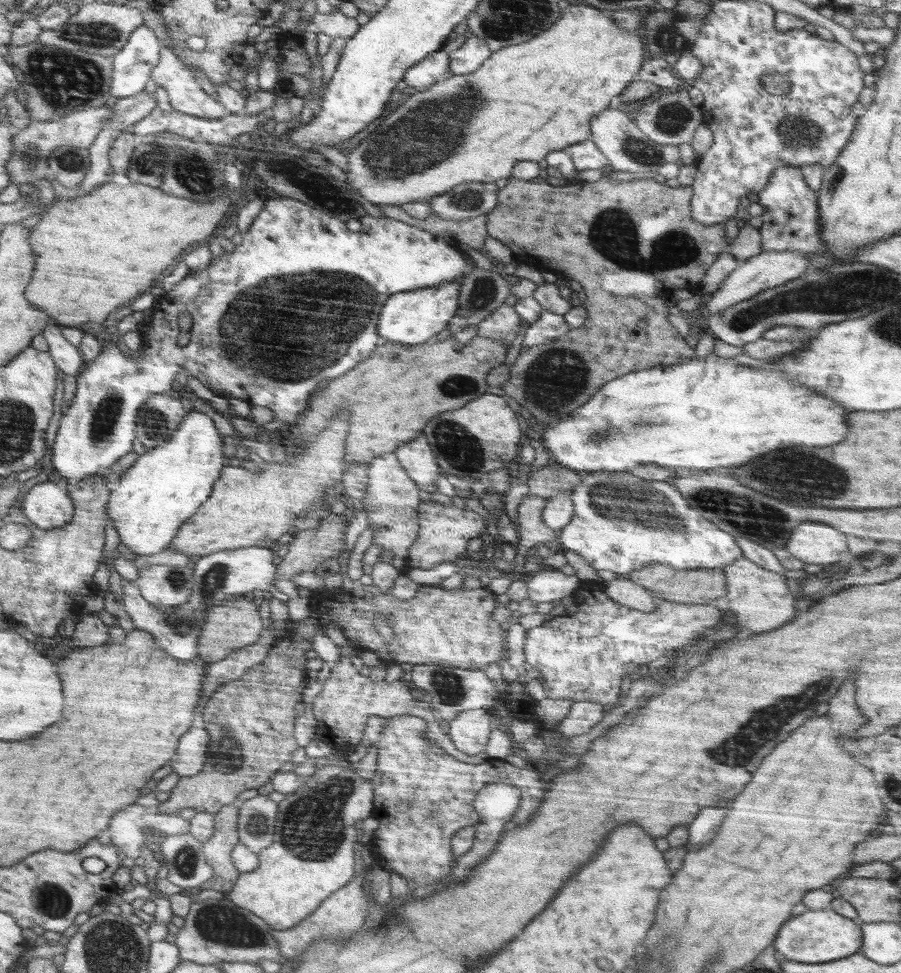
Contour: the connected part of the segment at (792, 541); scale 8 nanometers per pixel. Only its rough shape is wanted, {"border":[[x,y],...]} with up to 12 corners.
{"border":[[821,522],[792,529],[784,549],[806,564],[834,564],[847,538]]}

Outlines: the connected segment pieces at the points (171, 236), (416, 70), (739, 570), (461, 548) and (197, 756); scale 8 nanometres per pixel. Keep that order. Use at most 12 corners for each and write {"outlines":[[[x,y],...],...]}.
{"outlines":[[[113,182],[34,228],[30,296],[58,326],[104,323],[212,236],[196,204]],[[442,50],[410,67],[402,80],[428,88],[442,80],[450,55]],[[746,559],[724,568],[739,635],[794,621],[783,574]],[[423,499],[407,566],[456,562],[488,519]],[[190,728],[171,764],[181,777],[198,774],[206,762],[209,732]]]}

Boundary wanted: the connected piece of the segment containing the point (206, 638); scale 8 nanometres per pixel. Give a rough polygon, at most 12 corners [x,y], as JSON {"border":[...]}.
{"border":[[244,596],[210,608],[197,636],[208,663],[254,644],[264,630]]}

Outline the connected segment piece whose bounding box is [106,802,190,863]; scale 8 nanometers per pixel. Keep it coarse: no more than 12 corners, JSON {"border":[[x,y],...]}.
{"border":[[137,803],[110,819],[110,842],[127,862],[150,840],[188,834],[190,822]]}

